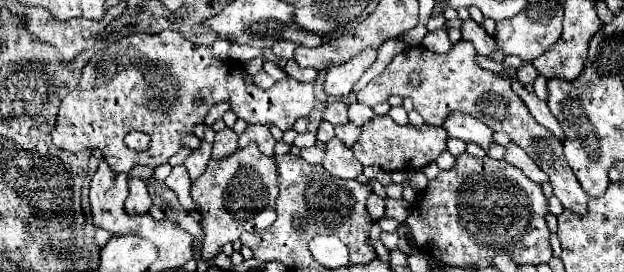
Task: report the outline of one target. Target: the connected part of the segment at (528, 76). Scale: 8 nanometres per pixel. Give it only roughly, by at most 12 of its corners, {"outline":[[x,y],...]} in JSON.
{"outline":[[531,63],[517,69],[519,83],[533,83],[539,75]]}

